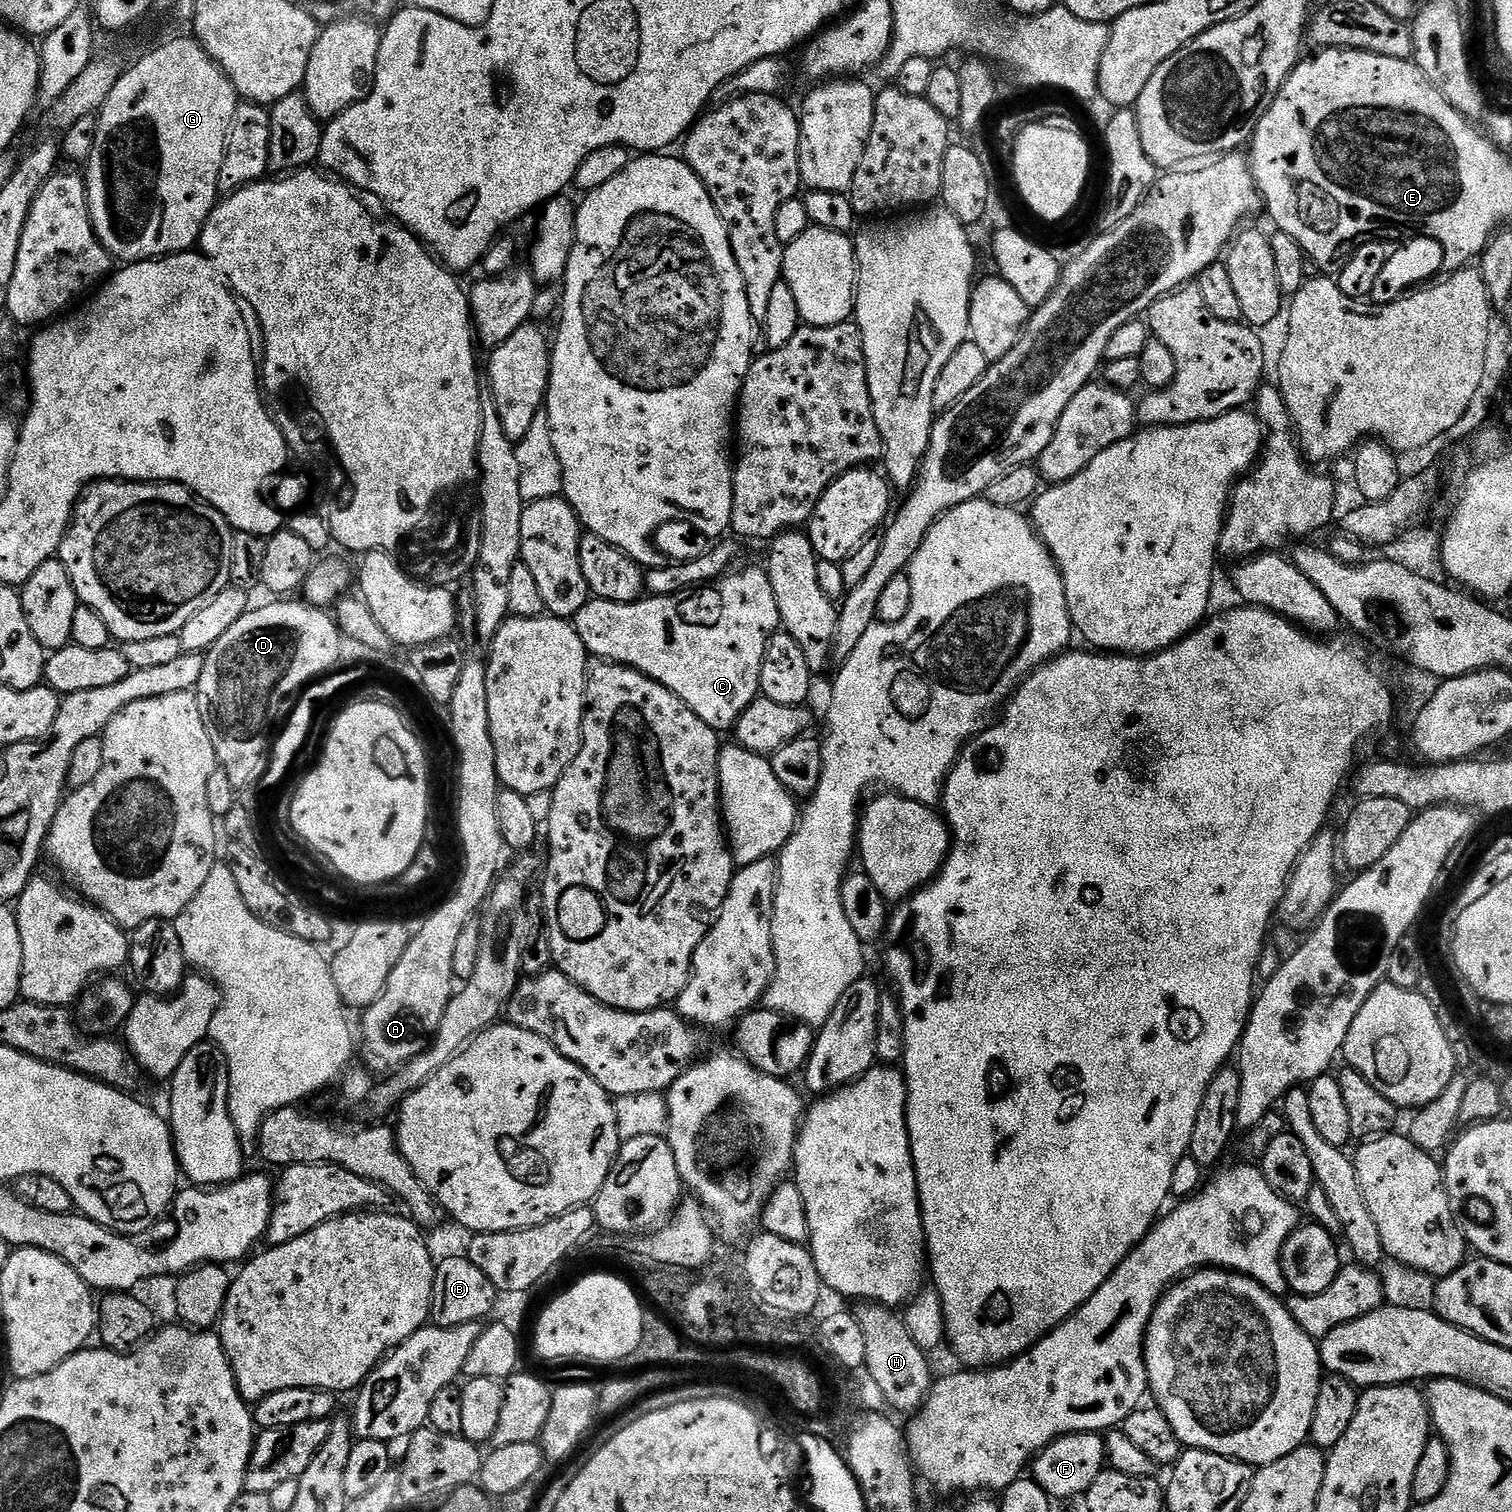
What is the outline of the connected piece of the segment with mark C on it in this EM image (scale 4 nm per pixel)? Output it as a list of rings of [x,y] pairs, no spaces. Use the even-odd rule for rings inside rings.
[[[760,567],[744,568],[741,572],[735,572],[725,574],[715,582],[709,583],[699,590],[689,591],[687,594],[677,594],[675,596],[649,595],[647,598],[637,600],[635,604],[615,604],[609,600],[589,599],[588,604],[582,606],[582,610],[578,610],[578,614],[574,618],[578,638],[582,638],[589,657],[600,662],[621,664],[623,668],[633,668],[636,672],[641,672],[643,676],[650,677],[654,682],[658,682],[663,688],[674,693],[702,722],[706,722],[717,730],[731,729],[737,718],[760,696],[760,675],[762,674],[762,662],[766,654],[768,639],[781,627],[778,602],[774,602],[774,586],[770,586],[767,571]]]

